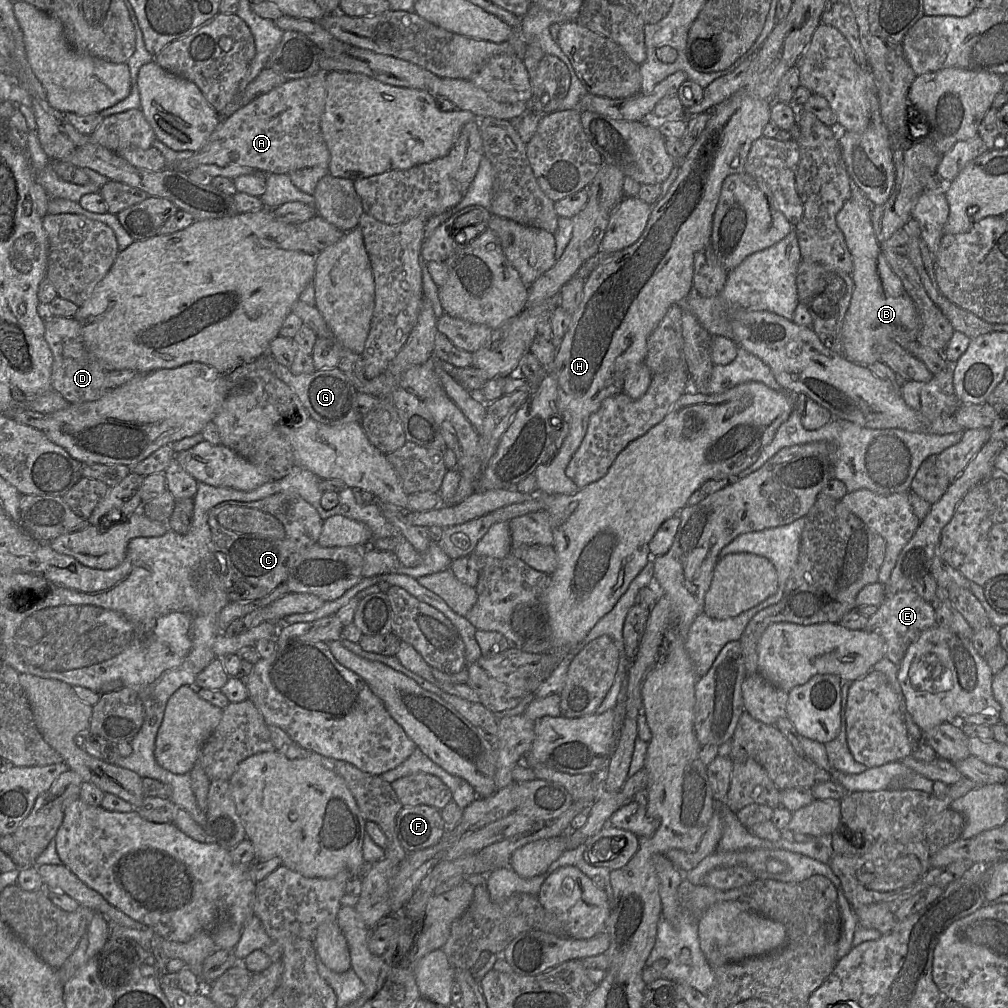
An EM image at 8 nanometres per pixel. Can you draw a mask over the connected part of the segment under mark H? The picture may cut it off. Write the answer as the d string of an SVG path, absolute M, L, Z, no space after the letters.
M738 91L726 100L724 100L723 102L721 102L718 106L710 110L710 119L702 134L700 135L696 143L693 145L693 147L681 163L677 179L672 184L666 195L662 199L658 199L654 204L651 205L651 214L640 238L634 244L623 250L615 252L612 255L604 255L604 257L602 258L602 262L587 276L584 284L582 300L577 310L572 314L572 321L568 331L565 333L565 335L563 336L562 340L556 348L556 355L553 364L551 367L545 367L545 369L551 370L557 379L557 408L559 412L563 415L565 421L568 422L569 431L561 447L555 453L553 458L548 463L540 464L535 469L533 474L535 475L537 481L537 493L572 495L579 490L577 485L566 475L565 471L567 465L569 464L574 453L579 448L587 432L589 419L591 415L600 408L601 403L604 399L621 393L623 391L623 379L625 371L630 366L634 366L636 364L645 362L645 358L647 355L647 340L650 334L664 318L670 306L673 304L684 304L684 301L690 294L693 287L695 255L700 250L710 245L713 227L713 216L720 198L723 182L730 175L745 172L745 163L753 143L758 138L763 136L764 127L769 122L771 122L770 109L772 103L773 101L771 100L755 98L745 92Z

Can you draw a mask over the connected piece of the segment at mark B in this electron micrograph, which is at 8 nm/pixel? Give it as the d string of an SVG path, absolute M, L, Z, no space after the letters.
M851 179L851 197L836 216L839 229L853 259L854 288L850 306L842 327L844 356L860 365L870 365L878 360L878 340L914 340L920 329L915 304L903 287L900 278L887 263L875 235L871 219L872 205L864 192Z

